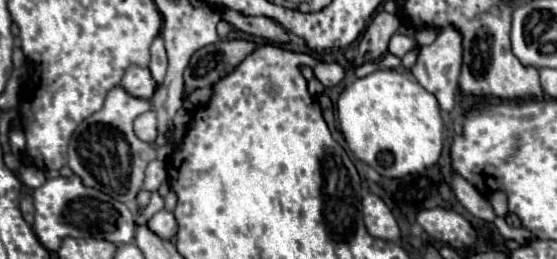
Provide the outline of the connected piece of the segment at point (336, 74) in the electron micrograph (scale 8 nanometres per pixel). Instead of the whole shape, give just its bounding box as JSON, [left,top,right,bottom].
[313,62,345,86]

